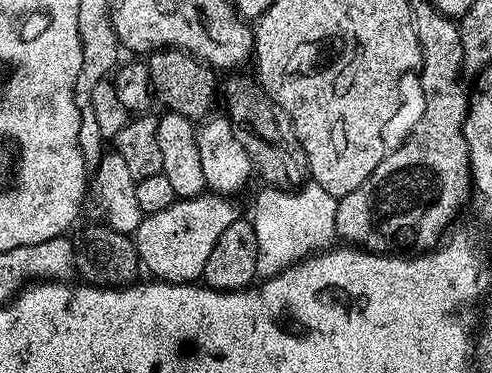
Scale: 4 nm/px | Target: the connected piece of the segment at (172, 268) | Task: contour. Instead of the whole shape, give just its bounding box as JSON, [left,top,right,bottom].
[132,194,240,284]

